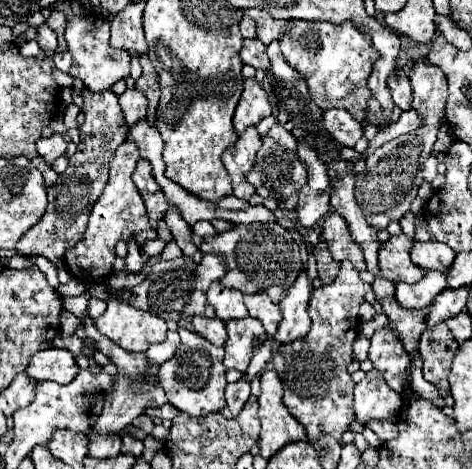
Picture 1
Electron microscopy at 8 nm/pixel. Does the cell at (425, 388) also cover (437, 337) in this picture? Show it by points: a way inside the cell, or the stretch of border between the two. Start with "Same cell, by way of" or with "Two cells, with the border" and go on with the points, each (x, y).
Two cells, with the border (418, 354), (423, 358), (424, 378), (428, 382), (431, 382), (439, 390)

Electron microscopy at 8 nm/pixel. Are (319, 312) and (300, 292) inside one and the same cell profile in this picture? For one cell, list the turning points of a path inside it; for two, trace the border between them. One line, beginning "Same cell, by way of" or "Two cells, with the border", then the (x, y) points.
Two cells, with the border (274, 344), (286, 345), (306, 338), (311, 330), (308, 302), (310, 301), (313, 288)

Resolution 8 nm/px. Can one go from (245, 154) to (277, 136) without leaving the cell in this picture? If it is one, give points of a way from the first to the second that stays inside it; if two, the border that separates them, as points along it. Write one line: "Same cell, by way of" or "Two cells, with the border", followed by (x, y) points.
Two cells, with the border (256, 193), (256, 189), (249, 182), (246, 182), (245, 177), (255, 166), (256, 152), (260, 149), (261, 137)

